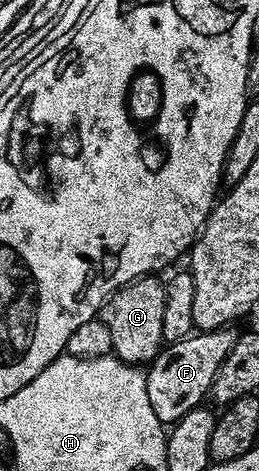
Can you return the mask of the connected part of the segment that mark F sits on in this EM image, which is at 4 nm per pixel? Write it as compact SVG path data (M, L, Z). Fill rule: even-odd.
M232 328L214 329L212 331L197 331L185 337L182 341L166 344L158 353L157 358L148 366L145 378L147 379L147 399L151 399L151 407L155 415L163 423L176 423L187 411L198 408L204 397L210 396L213 380L221 364L227 359L231 347L237 342L238 334L232 333Z

